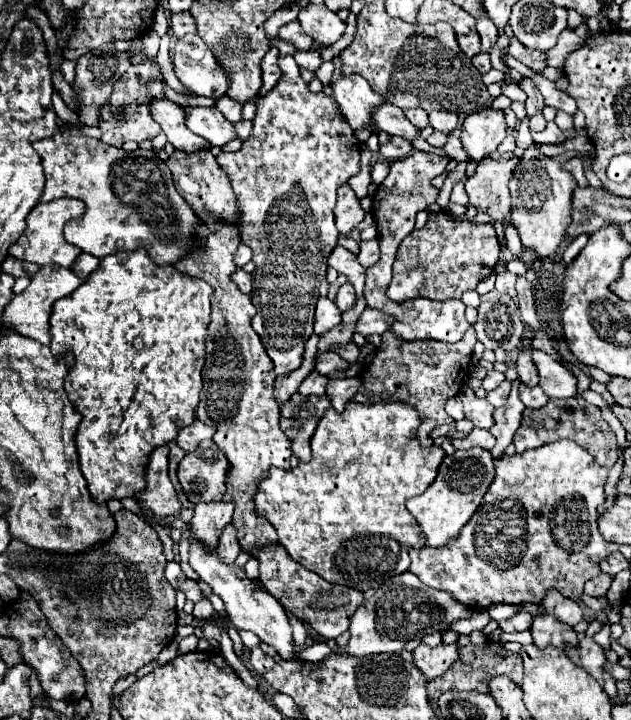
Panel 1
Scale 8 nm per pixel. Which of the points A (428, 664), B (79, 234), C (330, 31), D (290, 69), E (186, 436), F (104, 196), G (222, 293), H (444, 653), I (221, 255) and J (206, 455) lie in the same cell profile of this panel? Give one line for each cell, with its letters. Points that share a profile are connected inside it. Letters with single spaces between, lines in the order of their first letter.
A H
B F
C
D
E
G I
J

